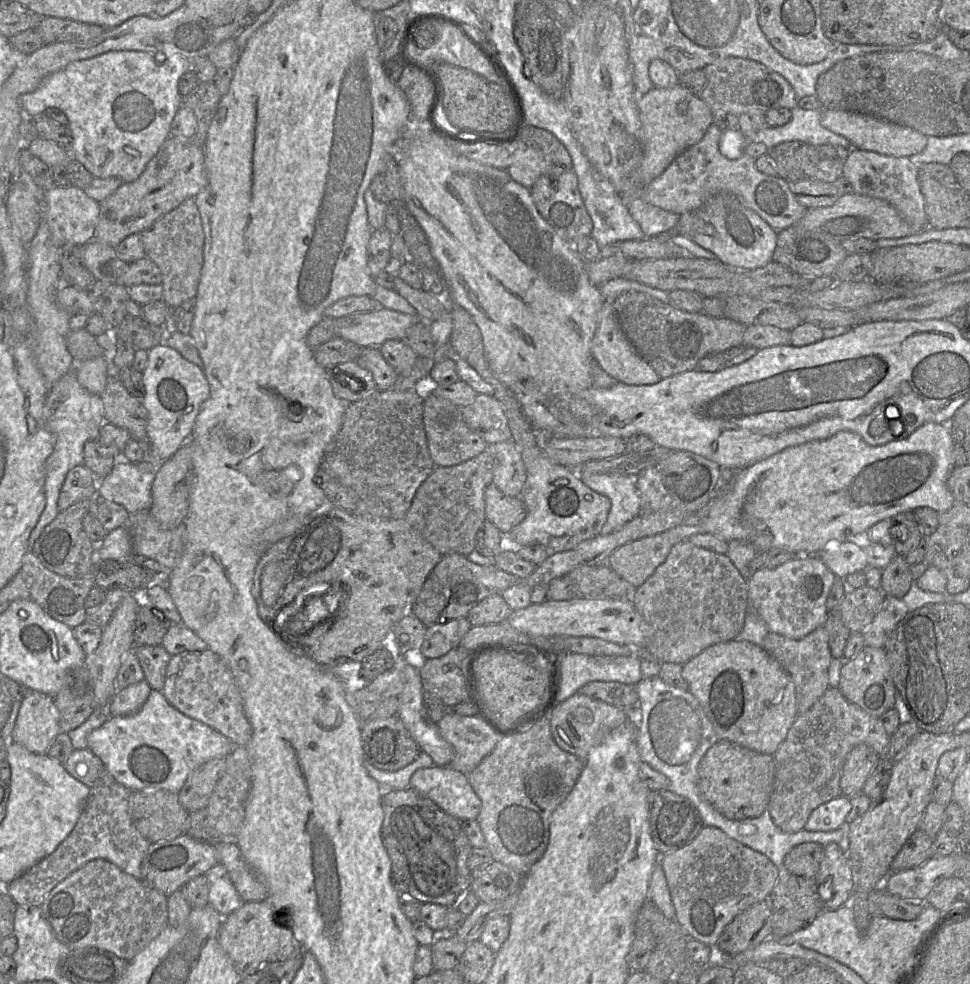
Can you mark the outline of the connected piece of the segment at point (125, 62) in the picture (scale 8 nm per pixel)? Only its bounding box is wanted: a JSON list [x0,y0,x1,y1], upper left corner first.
[20,50,192,182]

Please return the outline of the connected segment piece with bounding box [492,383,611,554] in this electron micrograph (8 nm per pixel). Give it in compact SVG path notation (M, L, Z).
M502 383L496 385L496 390L492 397L502 404L512 433L511 440L519 449L527 471L527 479L521 492L521 499L526 505L527 516L516 529L506 535L511 543L515 547L540 544L551 554L570 550L581 542L599 535L611 509L610 499L586 486L573 469L553 462L546 456L541 445L539 445L539 433L536 428L523 412L518 400Z

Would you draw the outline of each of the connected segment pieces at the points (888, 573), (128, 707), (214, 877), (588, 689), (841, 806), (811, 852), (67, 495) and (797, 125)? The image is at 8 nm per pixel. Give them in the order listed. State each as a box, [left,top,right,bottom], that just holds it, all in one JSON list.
[[880,555,913,599],[109,680,151,716],[205,862,245,916],[577,681,639,711],[804,796,851,831],[784,842,824,878],[59,465,97,512],[749,106,852,149]]

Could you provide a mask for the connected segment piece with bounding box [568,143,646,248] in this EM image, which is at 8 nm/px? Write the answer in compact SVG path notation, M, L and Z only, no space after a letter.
M570 144L568 153L572 159L572 170L577 176L580 194L593 222L591 236L594 240L601 248L604 248L608 245L620 244L623 241L644 239L646 236L639 224L630 215L628 205L624 199L614 190L608 180L601 178L600 187L596 184L596 178L591 178L590 182L583 149L578 148L579 146L576 146L576 144L573 144L573 146L570 146Z

